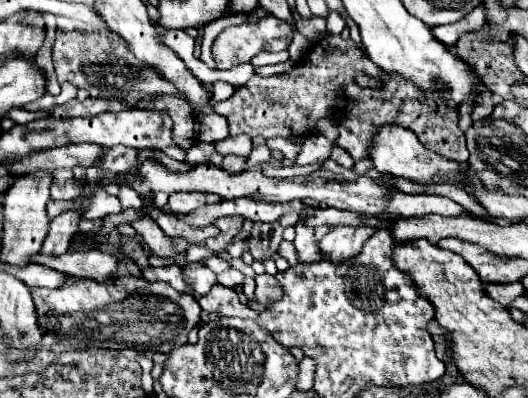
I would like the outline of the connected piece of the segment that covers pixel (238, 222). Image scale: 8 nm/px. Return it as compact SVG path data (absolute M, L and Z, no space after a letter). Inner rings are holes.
M224 217L224 219L218 219L216 227L220 229L220 235L216 239L210 239L208 247L212 251L222 251L232 241L232 237L236 237L238 231L242 229L242 217Z

